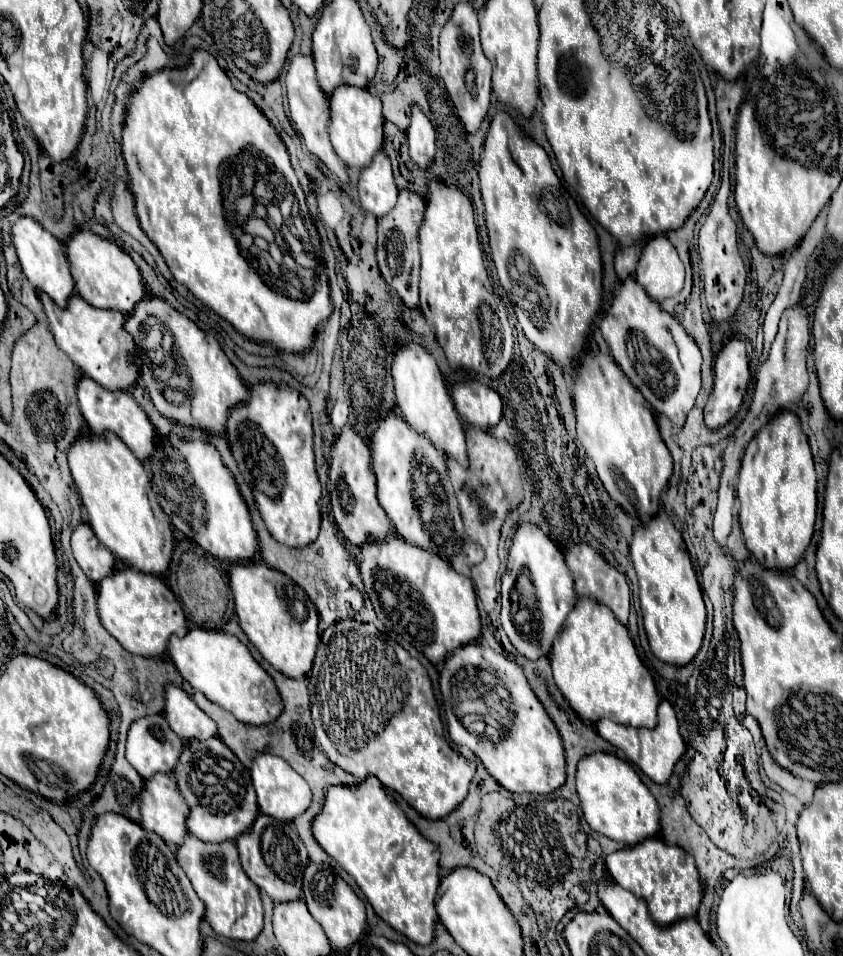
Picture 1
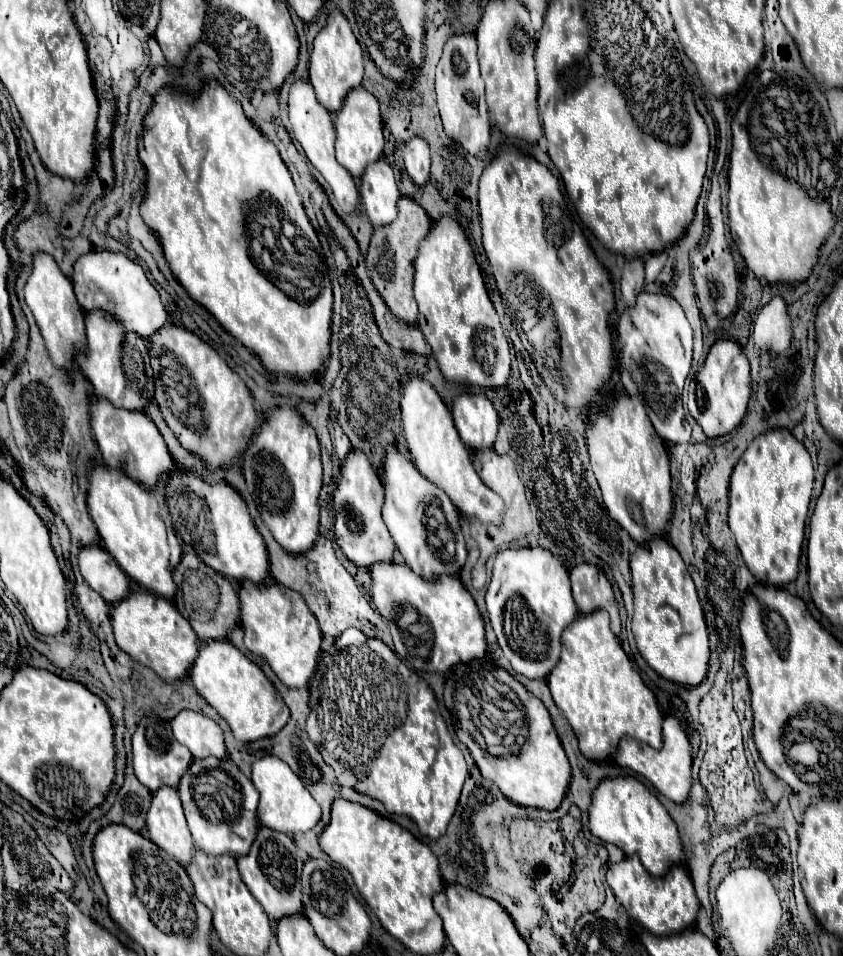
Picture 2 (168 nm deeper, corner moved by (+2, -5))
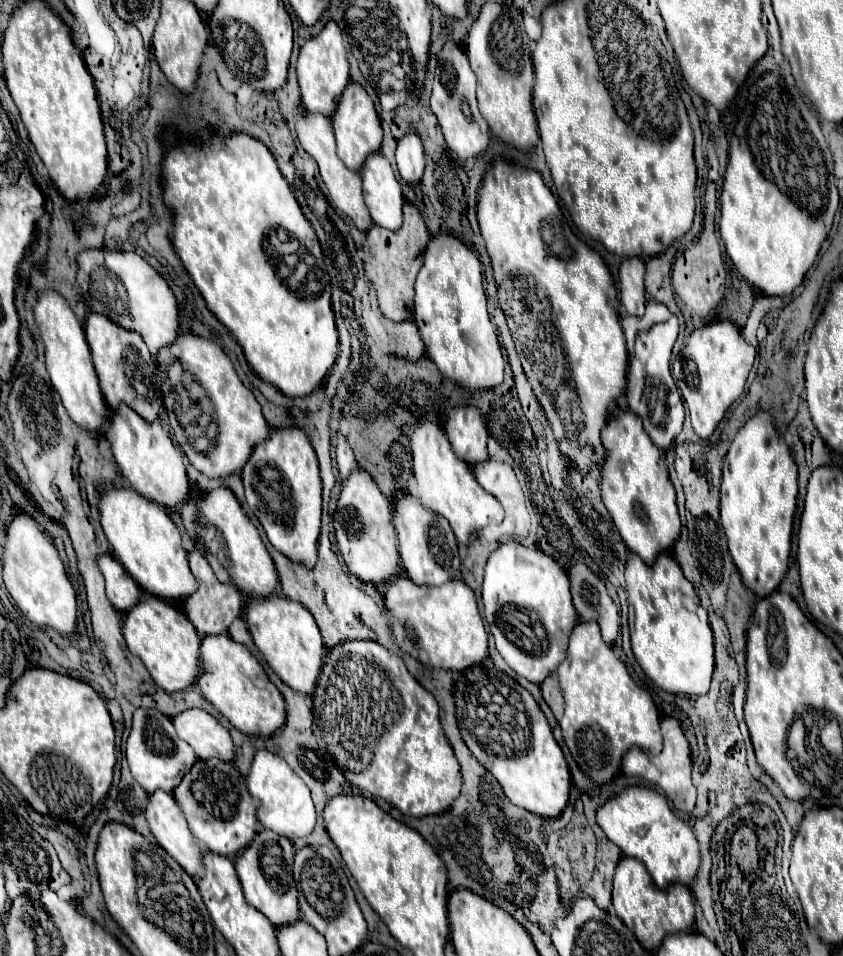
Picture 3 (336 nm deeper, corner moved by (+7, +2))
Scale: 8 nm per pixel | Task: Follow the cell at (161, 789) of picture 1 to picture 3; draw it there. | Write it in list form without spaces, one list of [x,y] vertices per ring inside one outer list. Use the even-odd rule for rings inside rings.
[[[157,790],[149,796],[149,804],[147,804],[147,810],[145,810],[145,816],[147,816],[147,822],[149,822],[149,828],[153,832],[153,836],[157,838],[157,844],[193,878],[193,880],[199,880],[203,878],[203,850],[201,846],[197,844],[195,836],[191,834],[187,822],[185,822],[185,816],[181,812],[181,808],[177,806],[175,798],[163,790]]]

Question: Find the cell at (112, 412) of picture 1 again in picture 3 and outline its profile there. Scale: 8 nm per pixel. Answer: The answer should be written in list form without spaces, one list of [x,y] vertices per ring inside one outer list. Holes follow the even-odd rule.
[[[121,406],[115,410],[107,422],[105,438],[111,444],[117,468],[121,470],[123,478],[131,484],[135,492],[143,498],[157,502],[167,512],[179,512],[181,506],[189,500],[189,476],[185,472],[183,460],[173,446],[169,434],[161,428],[159,422],[145,422],[141,420],[129,406]]]

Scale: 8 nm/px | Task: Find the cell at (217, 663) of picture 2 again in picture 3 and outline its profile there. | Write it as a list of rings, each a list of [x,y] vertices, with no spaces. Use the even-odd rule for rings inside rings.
[[[229,634],[205,636],[201,640],[203,674],[197,684],[207,698],[239,732],[249,736],[273,736],[285,724],[285,702],[281,692],[265,674],[257,658]]]

